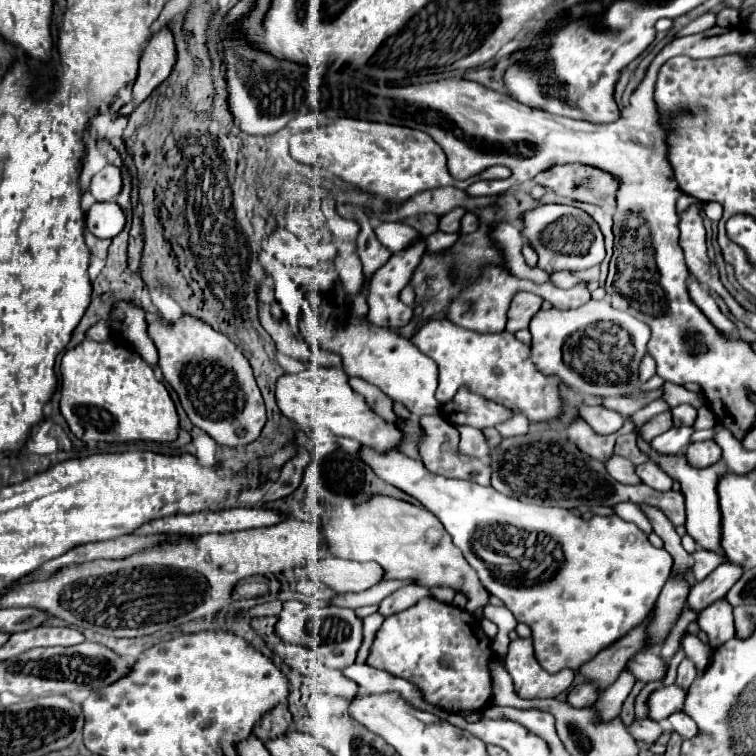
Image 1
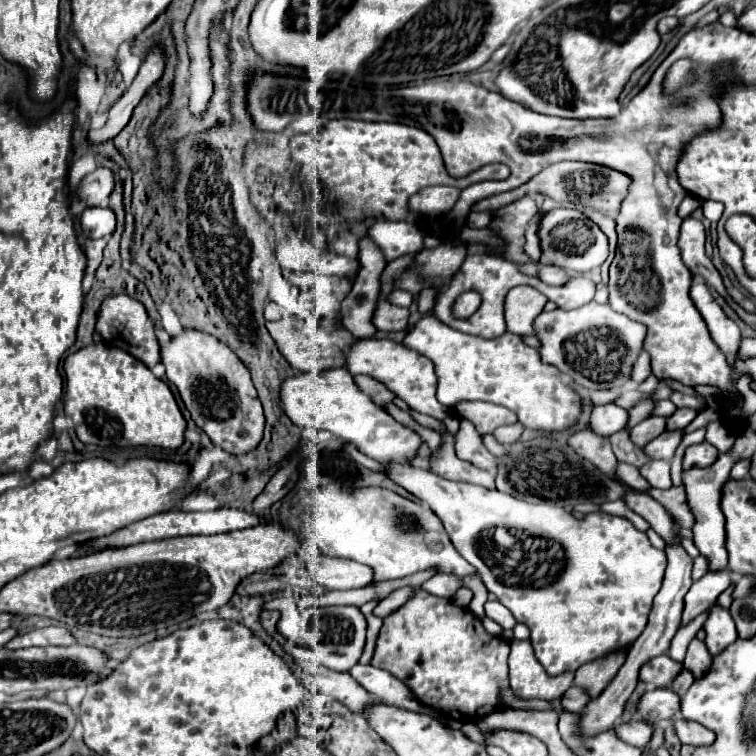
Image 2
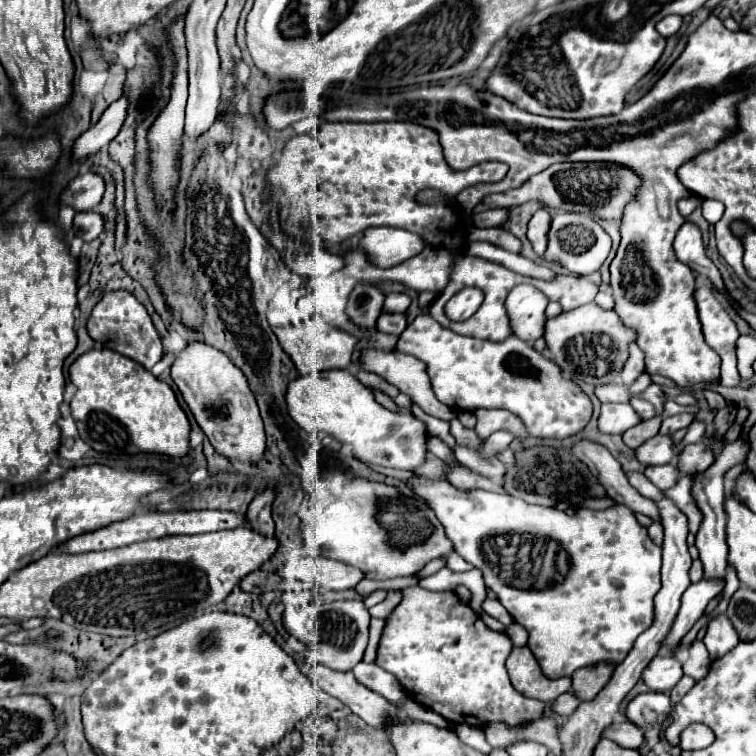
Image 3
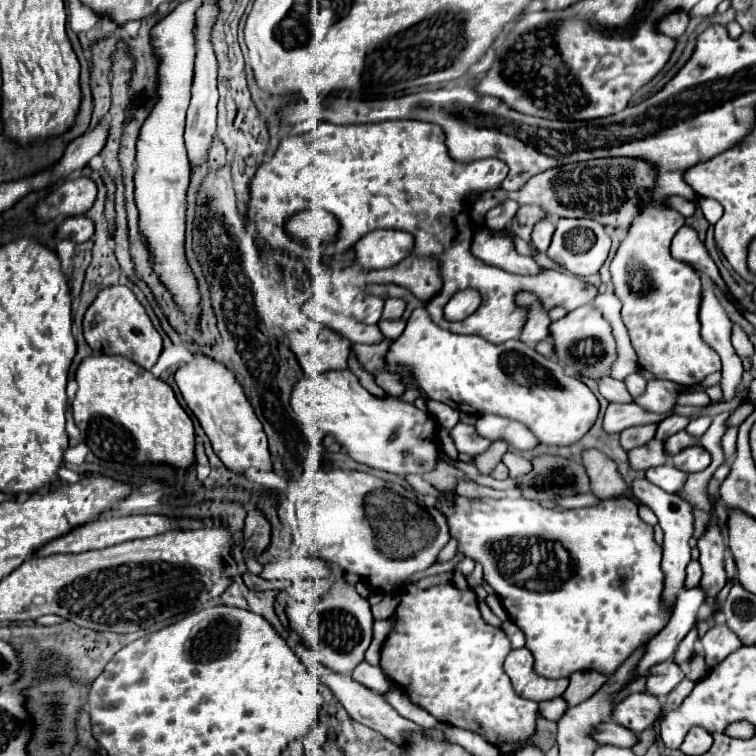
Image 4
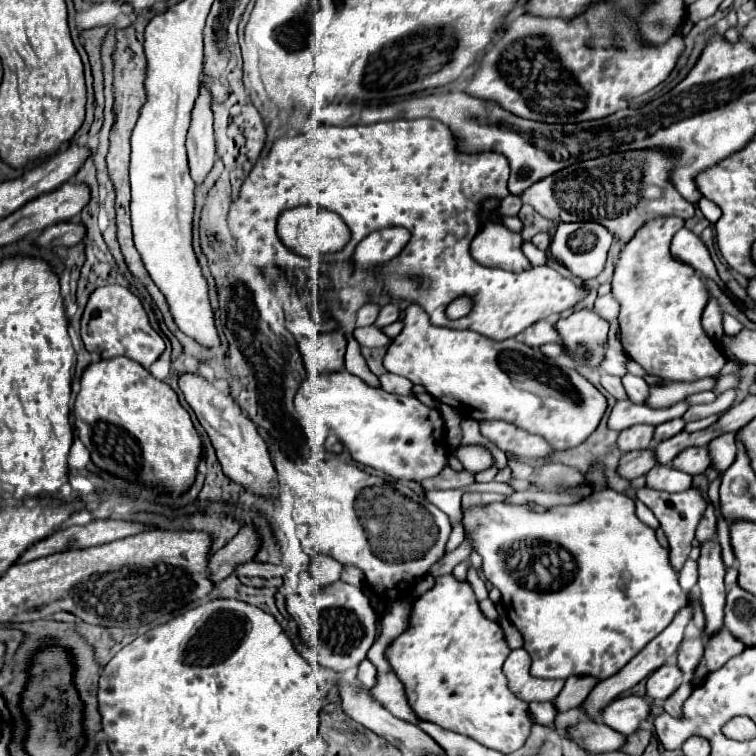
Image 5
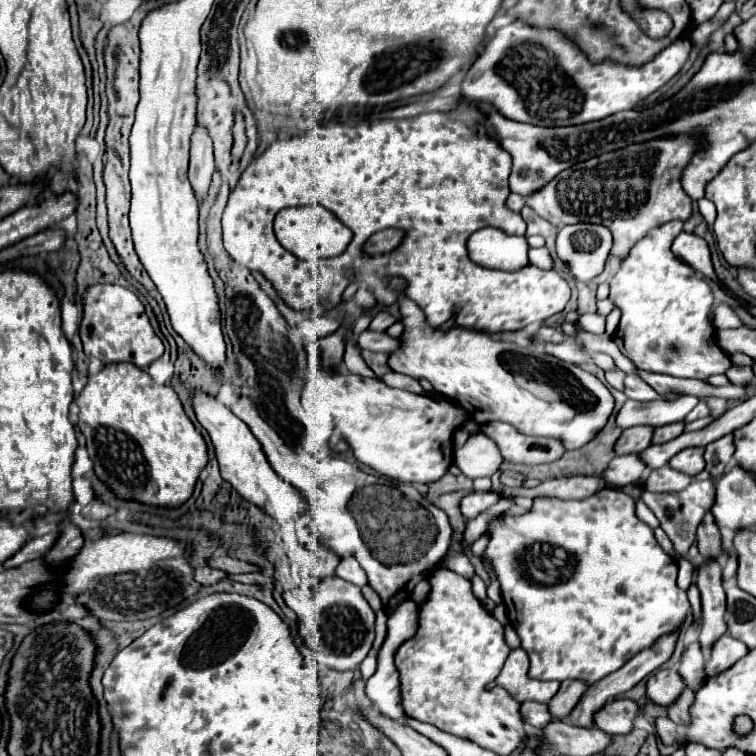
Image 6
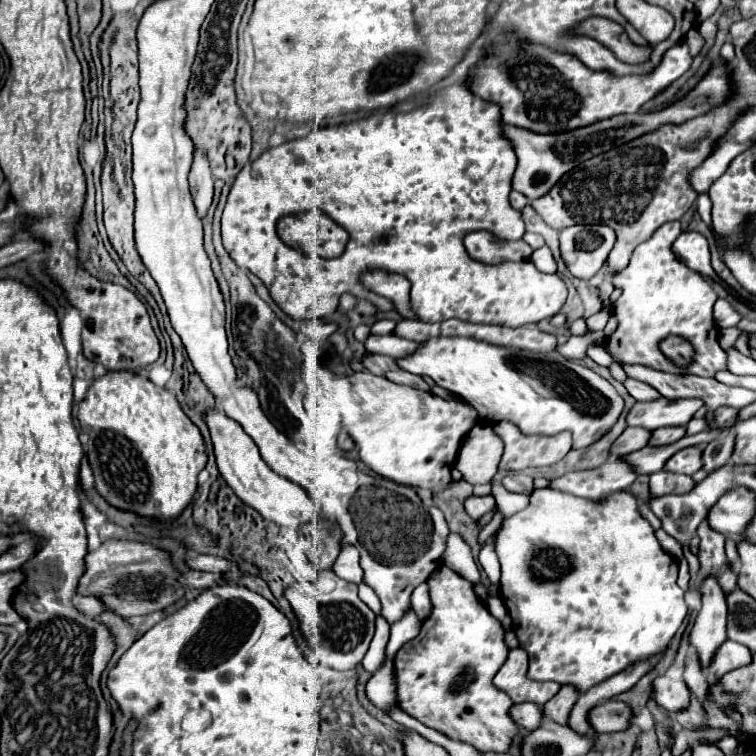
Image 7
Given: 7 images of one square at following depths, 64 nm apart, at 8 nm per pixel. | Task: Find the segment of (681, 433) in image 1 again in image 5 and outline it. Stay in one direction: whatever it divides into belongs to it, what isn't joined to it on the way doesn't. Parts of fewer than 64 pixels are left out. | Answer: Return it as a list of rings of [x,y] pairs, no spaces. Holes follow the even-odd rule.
[[[650,448],[648,450],[634,450],[634,452],[628,452],[628,454],[622,454],[620,466],[616,468],[616,472],[624,480],[634,480],[634,478],[646,474],[654,466],[656,466],[656,460],[654,460]]]

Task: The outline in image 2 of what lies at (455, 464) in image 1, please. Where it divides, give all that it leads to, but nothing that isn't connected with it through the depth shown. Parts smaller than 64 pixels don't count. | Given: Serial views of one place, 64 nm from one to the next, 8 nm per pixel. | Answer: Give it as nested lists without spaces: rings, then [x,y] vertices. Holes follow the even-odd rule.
[[[448,432],[442,436],[444,444],[438,452],[432,454],[432,472],[454,482],[468,482],[468,484],[480,484],[484,488],[496,488],[494,474],[480,470],[464,460],[458,460],[454,454],[454,436]]]

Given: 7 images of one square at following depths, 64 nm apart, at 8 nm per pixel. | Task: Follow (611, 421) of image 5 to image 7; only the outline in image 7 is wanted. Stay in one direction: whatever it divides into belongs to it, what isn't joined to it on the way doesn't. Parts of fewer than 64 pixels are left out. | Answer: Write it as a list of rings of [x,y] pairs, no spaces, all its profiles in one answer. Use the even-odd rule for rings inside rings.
[[[660,396],[652,402],[636,402],[626,420],[628,426],[640,426],[650,432],[664,426],[686,426],[702,406],[700,398],[668,400]]]

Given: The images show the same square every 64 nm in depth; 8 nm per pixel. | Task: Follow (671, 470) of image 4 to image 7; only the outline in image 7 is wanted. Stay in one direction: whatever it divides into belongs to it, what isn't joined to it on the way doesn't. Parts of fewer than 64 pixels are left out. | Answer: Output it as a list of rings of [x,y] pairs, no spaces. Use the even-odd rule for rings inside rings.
[[[656,472],[650,476],[650,492],[652,496],[668,496],[668,494],[688,494],[692,490],[694,480],[684,474],[672,474],[672,472]]]

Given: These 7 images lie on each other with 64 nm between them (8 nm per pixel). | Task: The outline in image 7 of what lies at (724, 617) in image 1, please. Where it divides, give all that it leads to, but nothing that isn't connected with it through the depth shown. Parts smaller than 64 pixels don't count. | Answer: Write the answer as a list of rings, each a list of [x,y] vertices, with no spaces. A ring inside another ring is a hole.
[[[726,640],[720,650],[716,652],[712,664],[706,668],[706,678],[710,684],[714,682],[720,682],[720,678],[740,666],[748,666],[752,662],[752,652],[738,644],[738,642],[732,642],[732,640]]]

